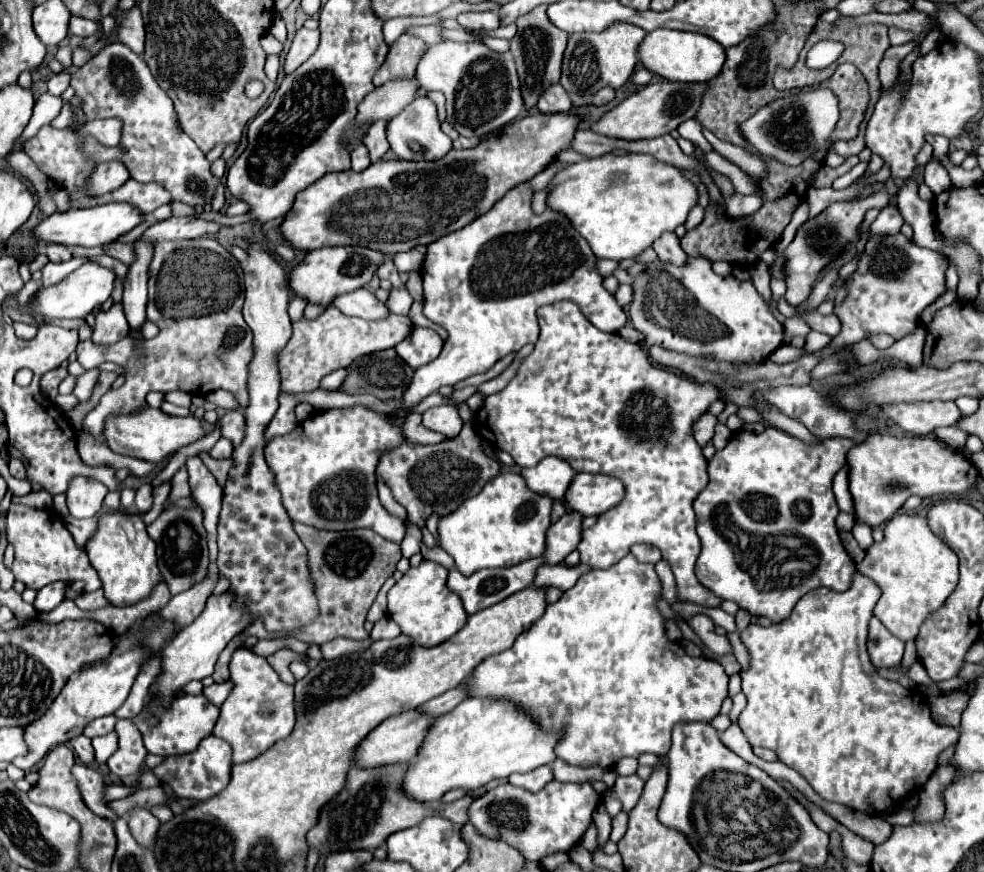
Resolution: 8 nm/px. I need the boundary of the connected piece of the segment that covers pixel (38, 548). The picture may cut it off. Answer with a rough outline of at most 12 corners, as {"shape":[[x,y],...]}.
{"shape":[[10,505],[12,573],[28,589],[100,579],[56,511]]}

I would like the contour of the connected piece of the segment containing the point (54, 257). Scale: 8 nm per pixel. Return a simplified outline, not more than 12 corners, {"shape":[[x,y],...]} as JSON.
{"shape":[[48,245],[46,255],[52,263],[72,259],[64,245]]}

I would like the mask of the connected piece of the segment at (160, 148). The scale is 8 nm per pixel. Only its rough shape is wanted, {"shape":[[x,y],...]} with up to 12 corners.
{"shape":[[112,41],[70,85],[88,121],[118,117],[122,139],[82,149],[122,161],[174,201],[212,201],[216,179],[178,129],[140,55]]}

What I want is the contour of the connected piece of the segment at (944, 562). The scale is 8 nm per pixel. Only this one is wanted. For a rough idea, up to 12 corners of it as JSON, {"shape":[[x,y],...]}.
{"shape":[[894,515],[856,567],[902,641],[958,583],[956,553]]}

